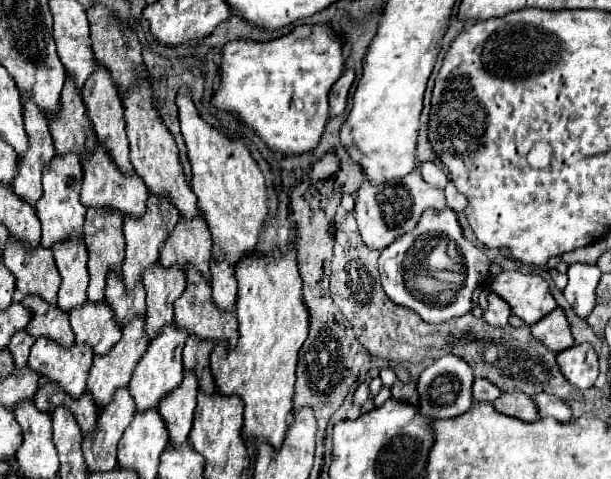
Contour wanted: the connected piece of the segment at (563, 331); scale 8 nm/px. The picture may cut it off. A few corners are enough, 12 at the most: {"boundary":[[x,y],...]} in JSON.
{"boundary":[[561,308],[531,326],[541,344],[555,352],[575,344]]}

